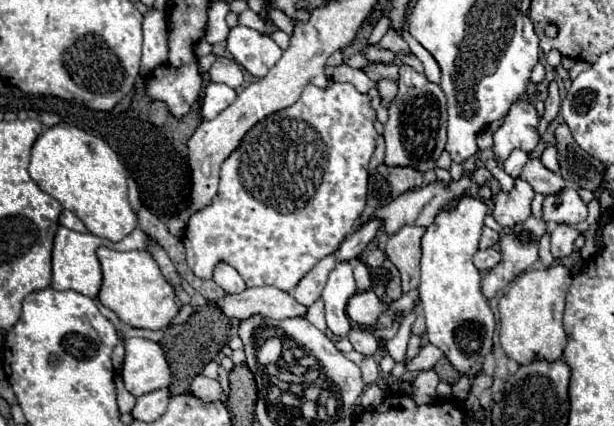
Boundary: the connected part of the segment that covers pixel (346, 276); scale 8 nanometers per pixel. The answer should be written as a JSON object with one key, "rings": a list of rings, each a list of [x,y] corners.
{"rings":[[[338,261],[328,275],[322,299],[326,305],[326,325],[334,335],[346,335],[350,331],[350,319],[346,315],[346,303],[356,293],[356,283],[352,277],[352,265],[348,261]]]}

